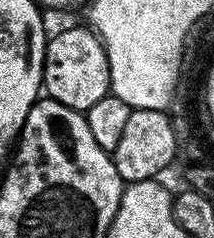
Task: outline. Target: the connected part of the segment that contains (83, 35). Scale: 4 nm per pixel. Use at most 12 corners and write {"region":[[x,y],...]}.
{"region":[[89,26],[46,41],[42,86],[85,113],[111,94],[106,46]]}

